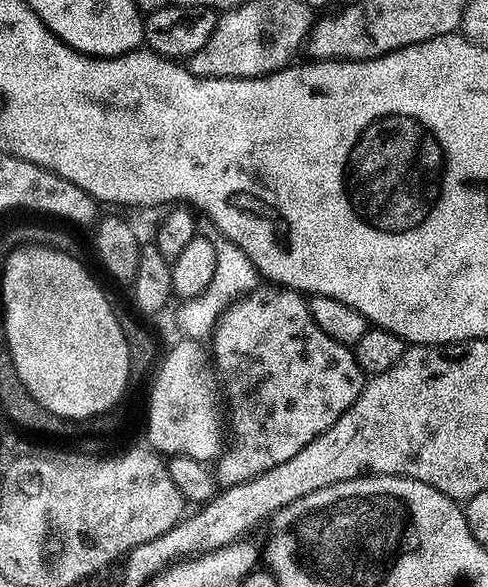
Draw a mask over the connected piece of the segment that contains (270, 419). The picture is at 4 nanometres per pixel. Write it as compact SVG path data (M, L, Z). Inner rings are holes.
M262 289L249 298L243 299L226 312L216 327L218 336L215 337L213 346L225 353L231 351L233 354L239 355L242 359L242 367L246 367L245 375L242 375L246 391L242 391L242 399L238 399L238 440L233 444L234 448L231 446L216 463L216 478L223 488L247 483L280 465L284 465L284 461L292 461L292 457L296 457L296 453L300 453L308 445L312 445L312 441L316 441L325 431L332 429L332 425L336 425L336 421L340 421L340 417L345 411L352 409L352 405L362 396L362 391L368 382L362 366L358 363L357 354L351 348L345 347L343 343L337 343L332 337L328 337L328 333L321 331L314 320L310 318L309 306L305 302L301 303L298 300L301 298L297 294L287 293L282 289L270 290L274 291Z

